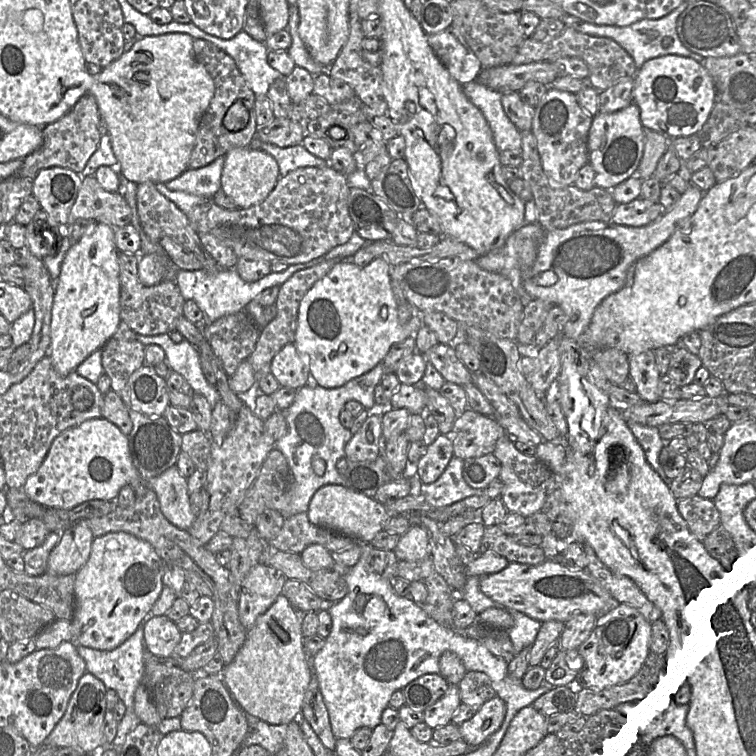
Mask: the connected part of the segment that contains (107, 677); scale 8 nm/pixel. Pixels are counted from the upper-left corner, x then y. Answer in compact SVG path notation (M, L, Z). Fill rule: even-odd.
M151 614L146 615L135 633L113 650L101 651L77 645L78 654L83 658L86 664L86 673L90 673L98 678L105 685L107 690L114 690L118 694L120 701L125 705L124 717L118 724L117 733L111 744L111 748L114 749L117 754L118 750L124 744L127 735L141 723L134 712L133 703L135 690L143 683L145 674L144 653L146 647L144 645L143 626L150 617L156 616Z

